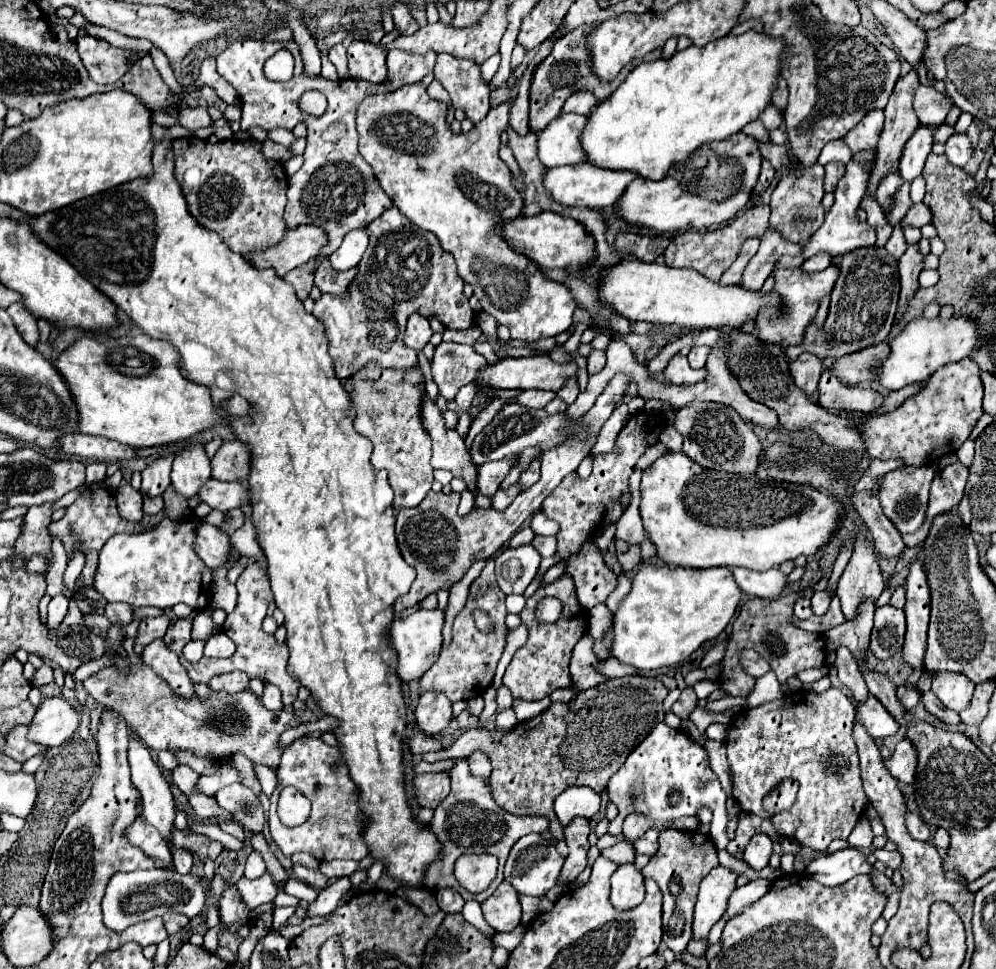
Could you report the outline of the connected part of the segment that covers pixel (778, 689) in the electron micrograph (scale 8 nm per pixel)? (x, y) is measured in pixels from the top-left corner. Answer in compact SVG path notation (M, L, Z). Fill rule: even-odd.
M770 670L768 674L764 674L756 680L752 694L748 694L748 706L752 708L752 706L764 704L764 702L772 702L774 698L782 698L782 694L786 694L786 692L788 692L788 686L778 684L776 674Z

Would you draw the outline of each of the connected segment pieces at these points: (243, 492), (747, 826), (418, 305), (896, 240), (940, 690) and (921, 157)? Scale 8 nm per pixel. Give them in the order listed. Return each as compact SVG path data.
M210 478L198 492L198 498L214 510L228 512L240 508L242 502L250 502L250 492L240 482L220 482Z
M742 812L740 818L738 818L736 838L728 842L726 850L728 850L730 854L736 854L736 850L742 850L742 848L750 842L750 838L752 838L754 834L758 834L758 832L764 832L764 834L768 834L772 840L778 840L778 842L784 840L780 834L776 834L774 824L770 822L770 818L764 820L764 818L758 818L758 816L752 816L752 814Z
M398 208L386 210L380 218L370 222L368 230L370 230L370 246L358 264L358 276L354 278L348 290L350 294L344 296L322 294L322 298L314 304L314 312L312 312L324 324L328 350L334 360L336 376L340 380L350 378L350 374L356 374L364 364L372 360L382 364L384 368L396 368L396 370L408 370L418 366L416 350L406 348L402 342L406 320L414 312L420 312L426 318L438 318L442 324L446 324L452 330L466 330L474 324L474 312L468 304L468 298L462 292L464 280L458 276L454 258L440 246L434 234L414 226L410 220L404 218L404 214Z
M892 226L892 228L894 228L894 232L892 232L892 238L886 244L886 250L888 250L888 254L892 254L898 260L906 252L908 244L906 244L906 238L904 238L900 226Z
M936 674L932 678L932 692L944 702L946 708L962 712L972 698L974 684L962 674Z
M920 124L916 132L908 138L900 158L900 176L904 182L912 182L916 176L922 174L926 156L932 150L932 138L934 132L928 128L928 124Z

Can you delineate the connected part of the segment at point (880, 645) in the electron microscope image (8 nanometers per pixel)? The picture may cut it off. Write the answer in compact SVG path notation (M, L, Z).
M894 606L876 608L874 628L870 636L870 650L878 660L888 660L890 656L898 654L904 644L906 632L906 618L904 610Z

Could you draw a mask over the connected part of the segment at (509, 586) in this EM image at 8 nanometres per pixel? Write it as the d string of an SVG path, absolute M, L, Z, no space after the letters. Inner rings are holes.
M532 544L506 548L496 556L496 580L504 594L524 594L540 568L540 554Z

